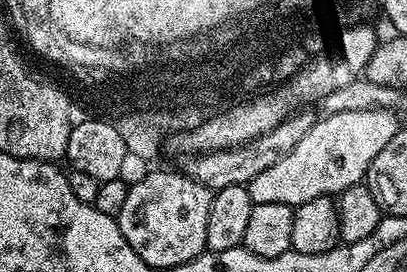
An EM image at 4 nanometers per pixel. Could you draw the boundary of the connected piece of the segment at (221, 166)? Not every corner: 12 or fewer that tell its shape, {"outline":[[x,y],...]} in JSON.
{"outline":[[291,114],[246,144],[188,157],[184,173],[214,193],[249,185],[306,137]]}

